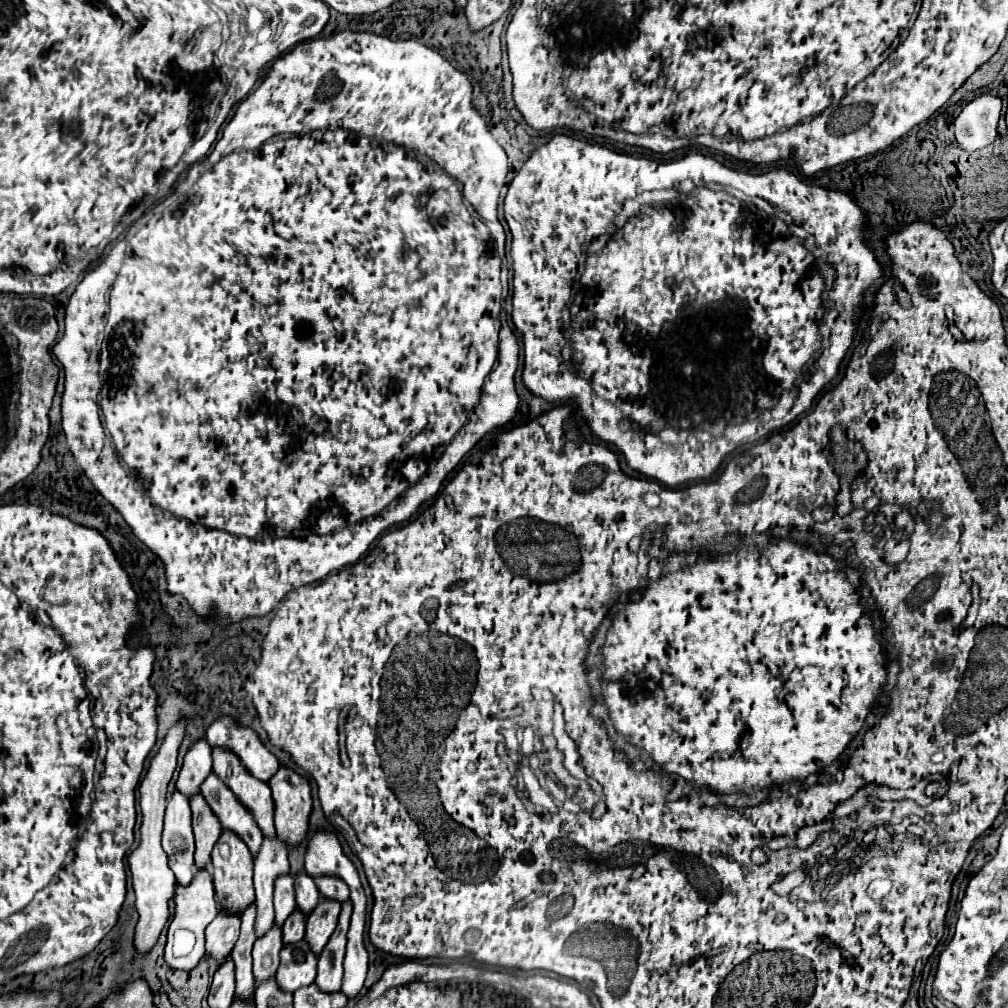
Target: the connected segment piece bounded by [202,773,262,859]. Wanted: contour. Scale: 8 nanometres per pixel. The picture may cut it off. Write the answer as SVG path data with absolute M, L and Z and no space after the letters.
M210 773L210 777L202 783L202 795L210 805L212 813L218 817L222 829L234 831L234 835L238 835L246 843L246 847L250 847L254 859L258 847L262 845L262 833L254 817L242 807L242 803L232 795L232 791L226 789L226 785L214 773Z

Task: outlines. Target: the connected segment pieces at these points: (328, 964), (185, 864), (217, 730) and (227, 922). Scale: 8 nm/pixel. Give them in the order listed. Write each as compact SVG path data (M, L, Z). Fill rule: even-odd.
M348 901L342 905L340 921L334 935L330 937L322 955L318 957L318 975L314 983L324 993L336 993L342 987L342 959L344 959L350 915L352 915L352 903Z
M174 791L174 795L168 799L162 849L168 855L168 863L176 875L178 885L190 885L198 869L194 867L194 835L190 805L180 791Z
M216 719L206 731L206 741L212 749L220 747L238 755L246 771L264 783L268 783L274 777L274 771L280 767L276 757L262 745L258 735L248 727L236 725L232 719Z
M220 909L218 917L206 927L206 953L216 959L218 965L226 963L240 933L240 917L228 915Z

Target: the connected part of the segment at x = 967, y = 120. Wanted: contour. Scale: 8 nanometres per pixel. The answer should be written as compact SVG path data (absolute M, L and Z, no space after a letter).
M984 93L970 101L956 119L956 141L964 151L976 151L996 139L1002 99Z

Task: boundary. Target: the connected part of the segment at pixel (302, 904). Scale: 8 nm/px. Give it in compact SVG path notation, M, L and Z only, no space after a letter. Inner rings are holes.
M304 871L300 875L296 875L296 901L298 901L298 909L302 911L304 917L308 917L314 907L320 903L320 891L314 883L314 879L310 879Z

